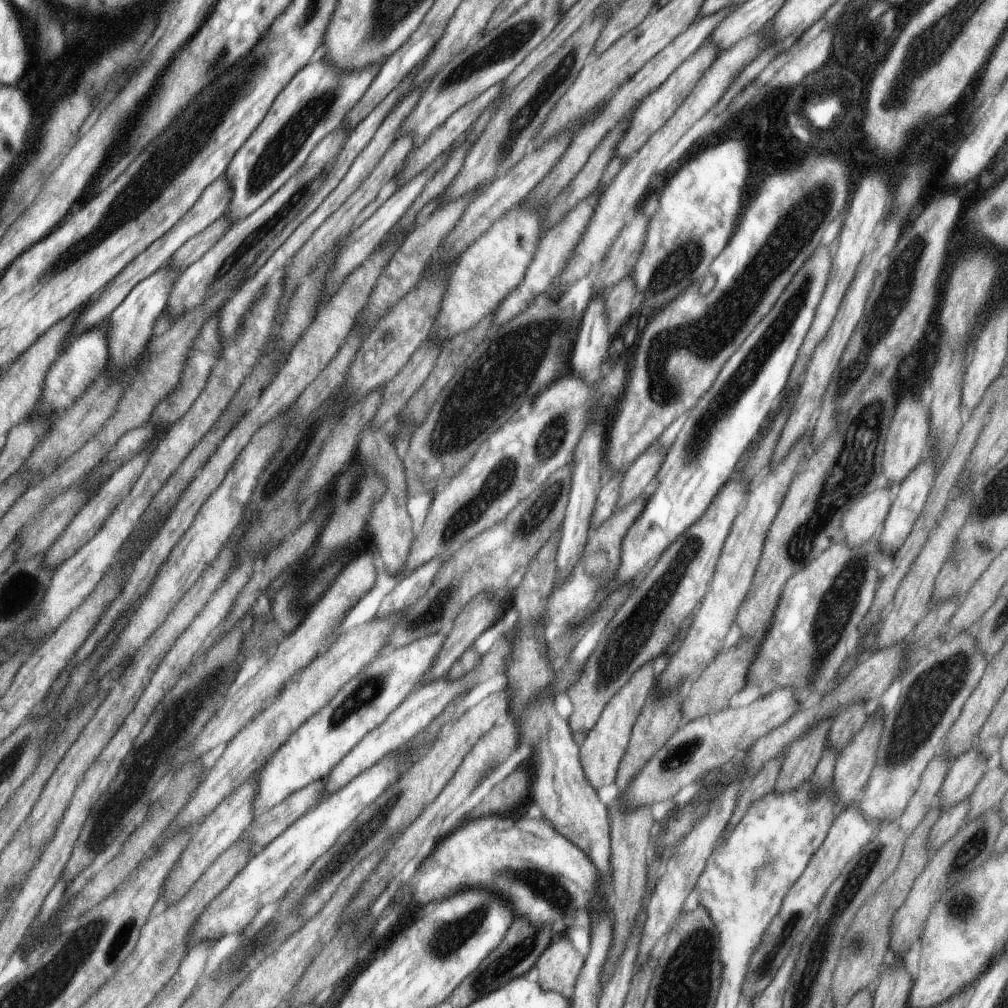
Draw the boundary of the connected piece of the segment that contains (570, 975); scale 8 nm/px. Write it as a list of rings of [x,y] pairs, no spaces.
[[[562,935],[558,942],[557,940],[554,940],[550,943],[548,948],[546,948],[546,950],[542,953],[542,956],[538,958],[534,966],[535,974],[532,976],[538,979],[543,988],[548,992],[564,992],[564,988],[566,988],[566,986],[574,984],[574,980],[579,978],[578,972],[583,970],[582,964],[585,963],[586,961],[584,960],[584,957],[581,954],[578,956],[578,950],[572,946],[570,938]]]

